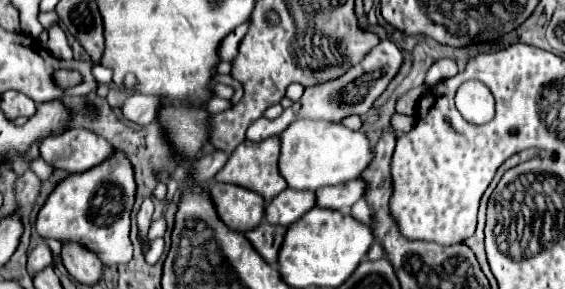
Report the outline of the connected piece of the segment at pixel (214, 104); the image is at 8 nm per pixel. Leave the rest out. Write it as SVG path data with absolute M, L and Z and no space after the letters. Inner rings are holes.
M213 96L209 102L205 102L203 108L205 108L205 112L209 112L209 114L217 114L217 112L223 112L223 110L229 108L229 100L221 100L221 98Z

